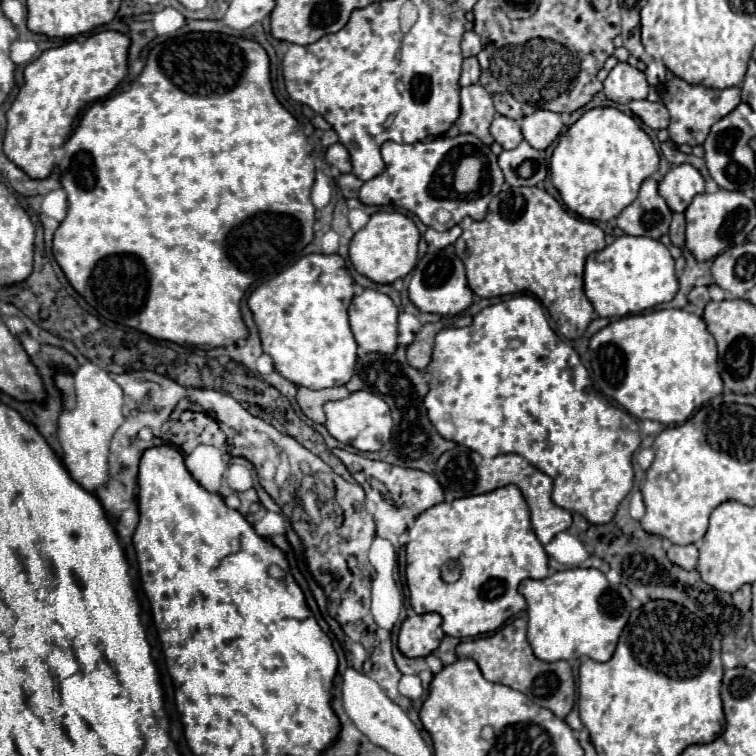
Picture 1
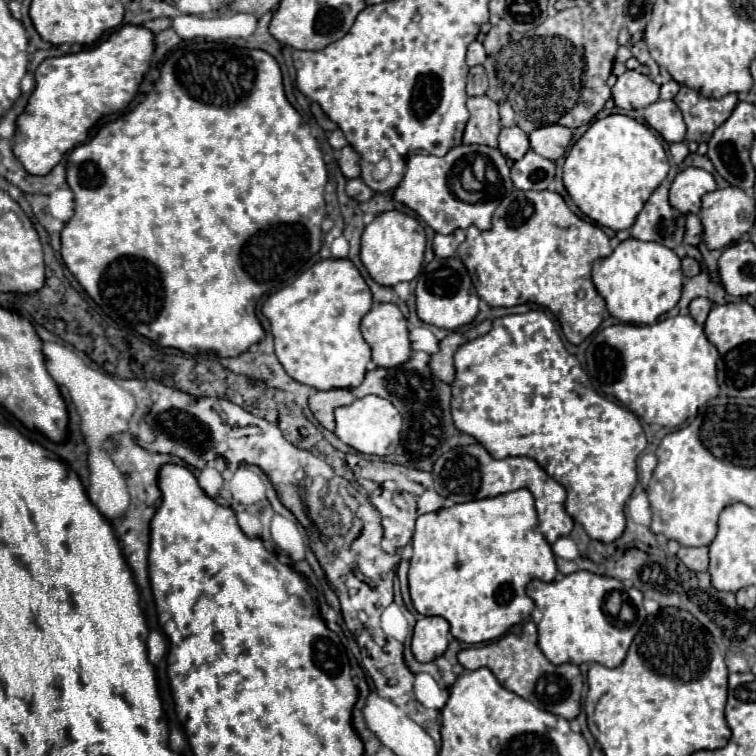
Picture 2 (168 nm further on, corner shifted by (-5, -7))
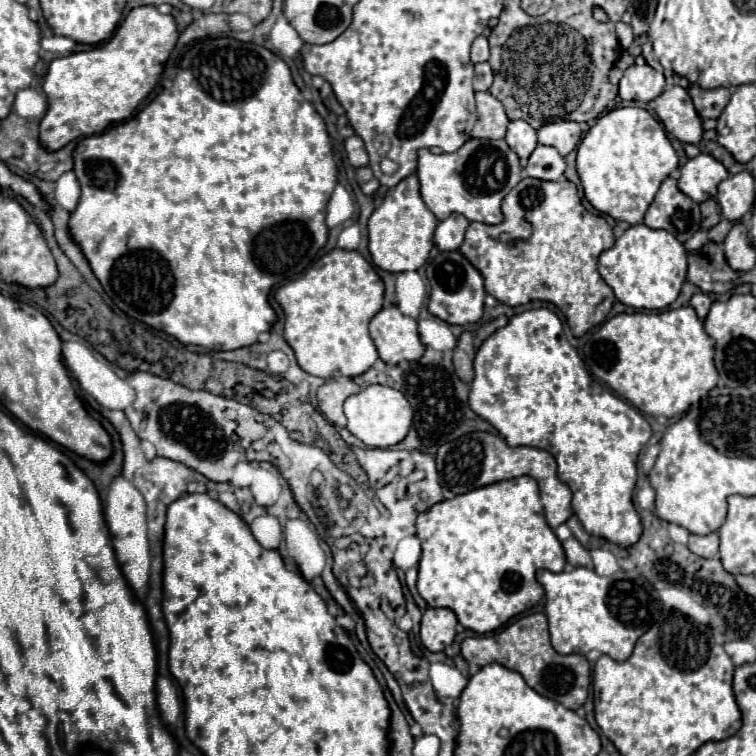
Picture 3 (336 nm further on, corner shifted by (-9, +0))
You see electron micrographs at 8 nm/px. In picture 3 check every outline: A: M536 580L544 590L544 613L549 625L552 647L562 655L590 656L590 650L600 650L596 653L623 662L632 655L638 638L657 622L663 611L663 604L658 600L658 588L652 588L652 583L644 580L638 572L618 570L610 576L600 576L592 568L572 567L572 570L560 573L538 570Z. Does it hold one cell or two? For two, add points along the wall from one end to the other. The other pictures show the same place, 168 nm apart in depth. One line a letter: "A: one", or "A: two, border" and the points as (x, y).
A: one

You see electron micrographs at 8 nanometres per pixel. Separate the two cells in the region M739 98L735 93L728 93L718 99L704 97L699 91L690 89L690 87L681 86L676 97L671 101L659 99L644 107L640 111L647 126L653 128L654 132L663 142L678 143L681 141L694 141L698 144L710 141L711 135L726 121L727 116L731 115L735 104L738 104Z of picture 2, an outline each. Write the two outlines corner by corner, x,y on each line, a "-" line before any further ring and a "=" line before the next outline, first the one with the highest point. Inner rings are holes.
681,86
673,101
682,113
686,123
686,140
698,144
710,141
711,135
731,115
739,98
735,93
728,93
718,99
704,97
699,91
=
659,99
652,105
644,107
640,114
647,126
653,128
663,142
671,144
686,140
686,123
678,105
673,100

